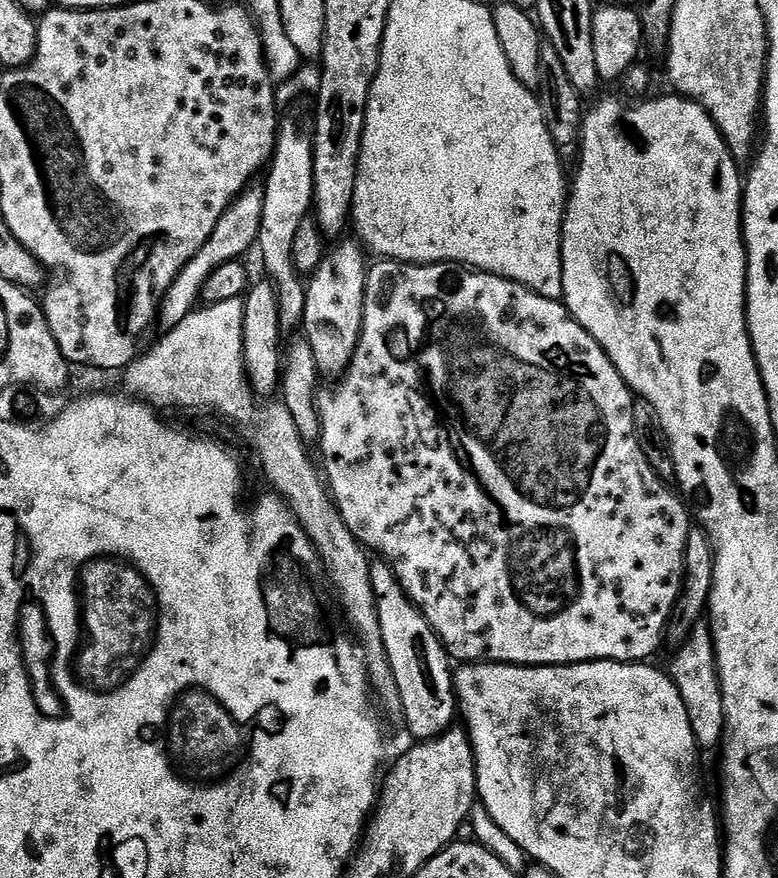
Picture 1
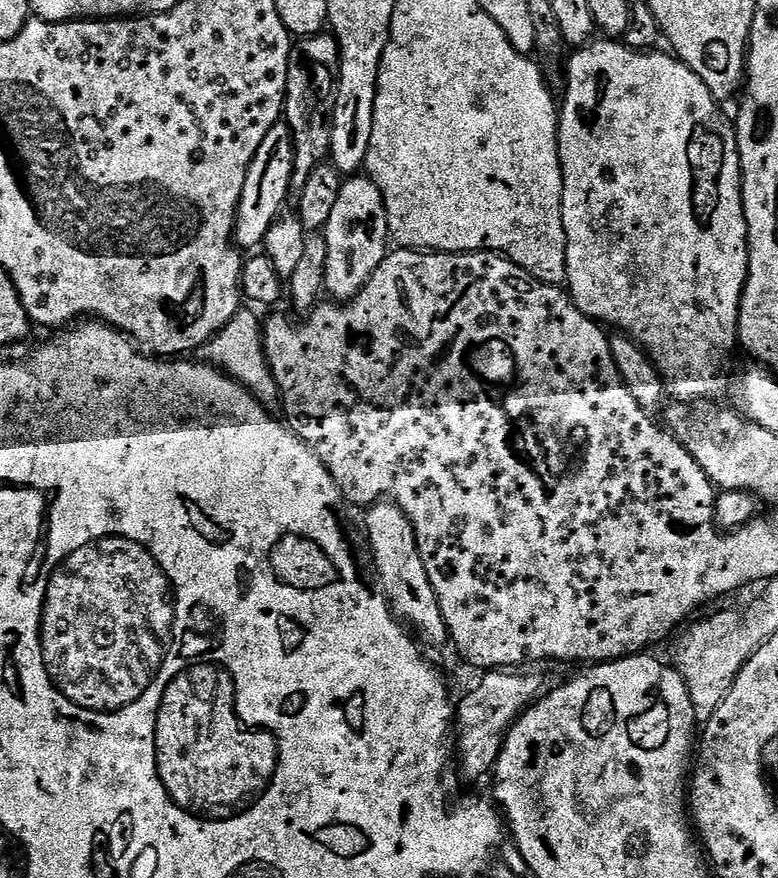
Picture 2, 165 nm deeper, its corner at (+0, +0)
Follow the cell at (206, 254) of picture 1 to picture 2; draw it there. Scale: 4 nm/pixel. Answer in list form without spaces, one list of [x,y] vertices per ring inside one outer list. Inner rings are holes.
[[[277,122],[262,138],[262,146],[258,146],[258,154],[254,154],[254,162],[250,162],[246,174],[246,186],[242,186],[240,204],[236,208],[236,231],[234,243],[237,249],[259,249],[264,243],[270,226],[281,215],[280,207],[284,198],[290,194],[292,184],[292,131],[283,122]]]

